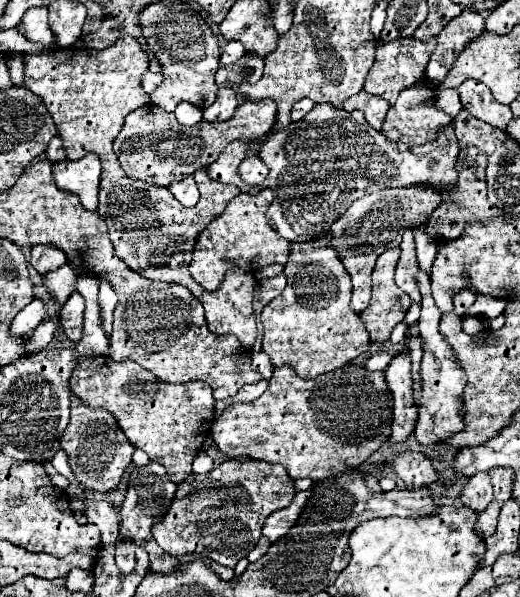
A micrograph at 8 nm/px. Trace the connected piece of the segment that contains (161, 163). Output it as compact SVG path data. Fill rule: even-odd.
M243 99L243 103L235 109L235 115L231 119L219 123L199 121L199 125L189 127L179 125L173 113L167 113L165 109L147 103L125 117L125 125L113 141L113 149L129 177L165 187L175 177L193 175L203 165L213 163L231 141L253 141L267 133L275 121L275 113L277 105L271 99Z

